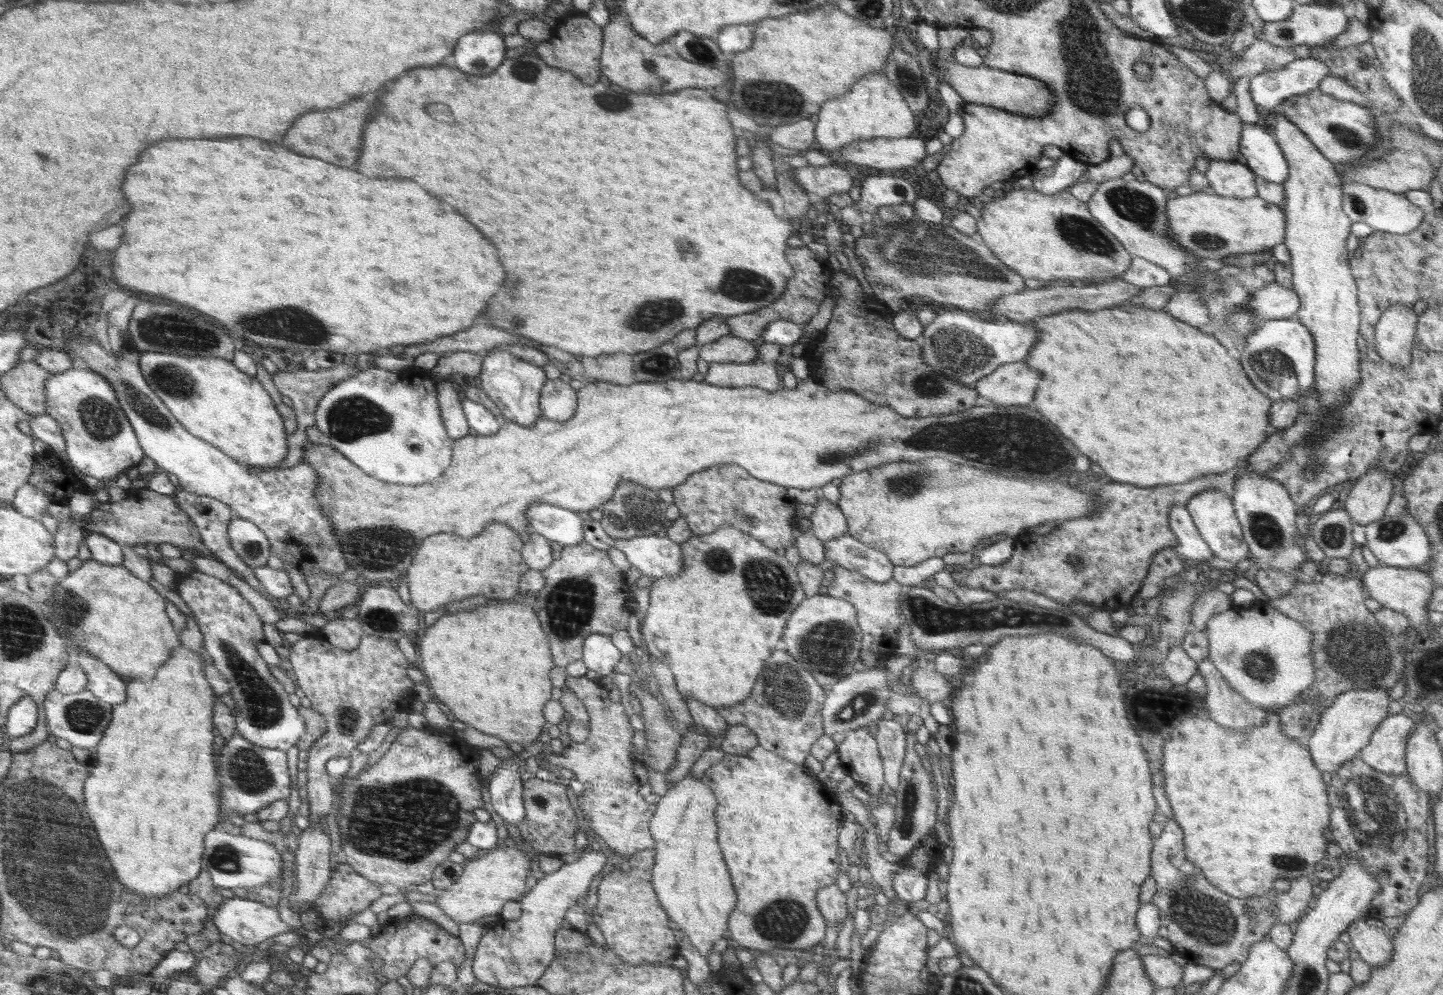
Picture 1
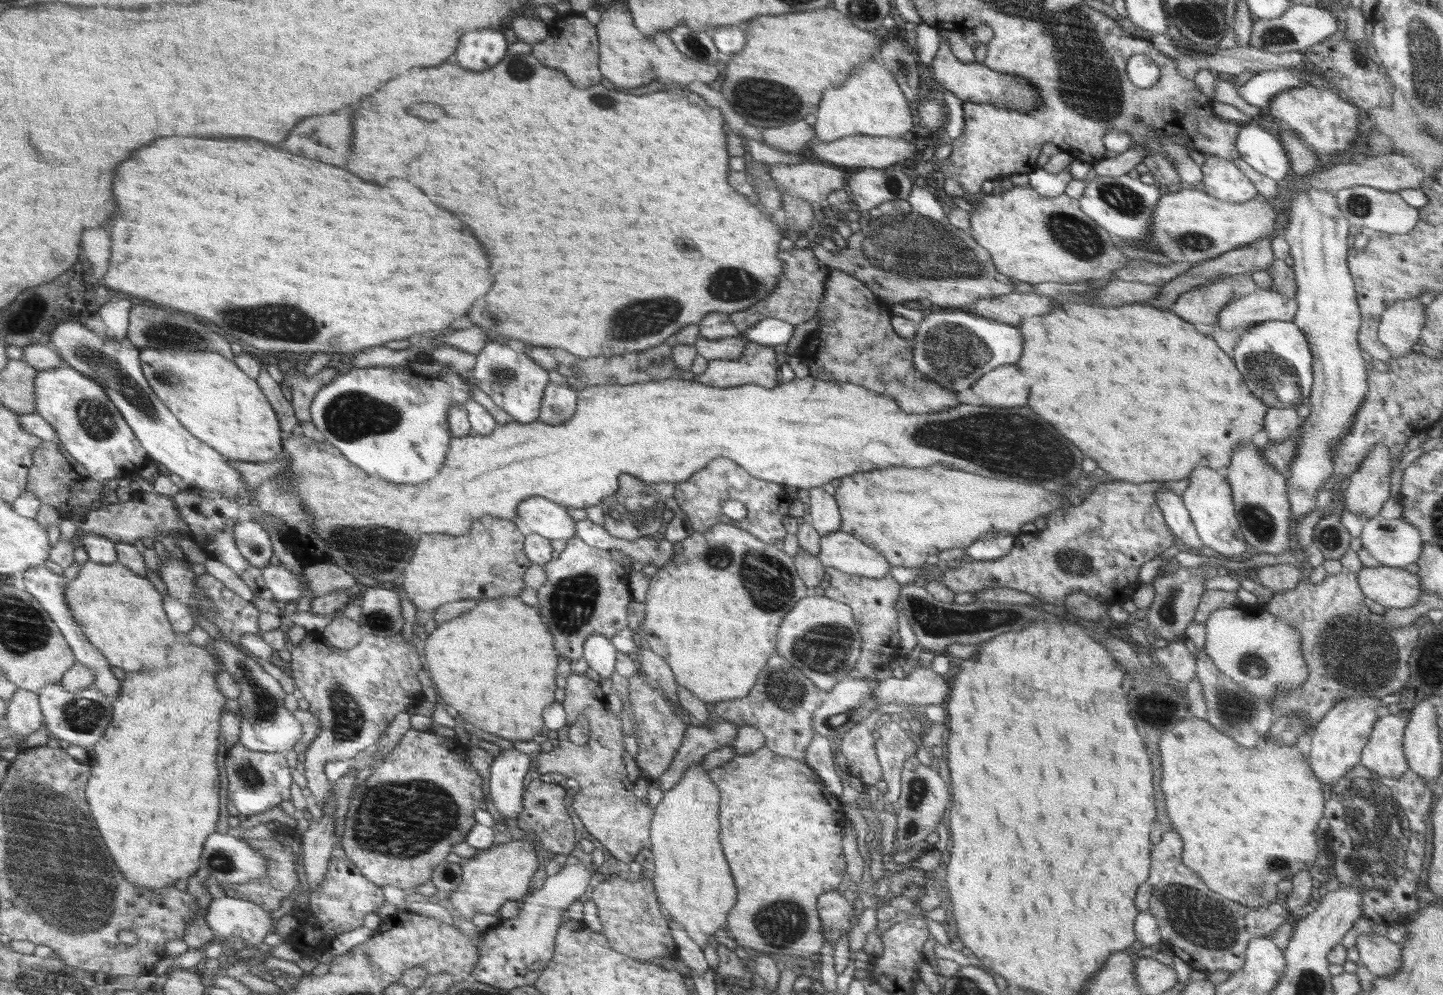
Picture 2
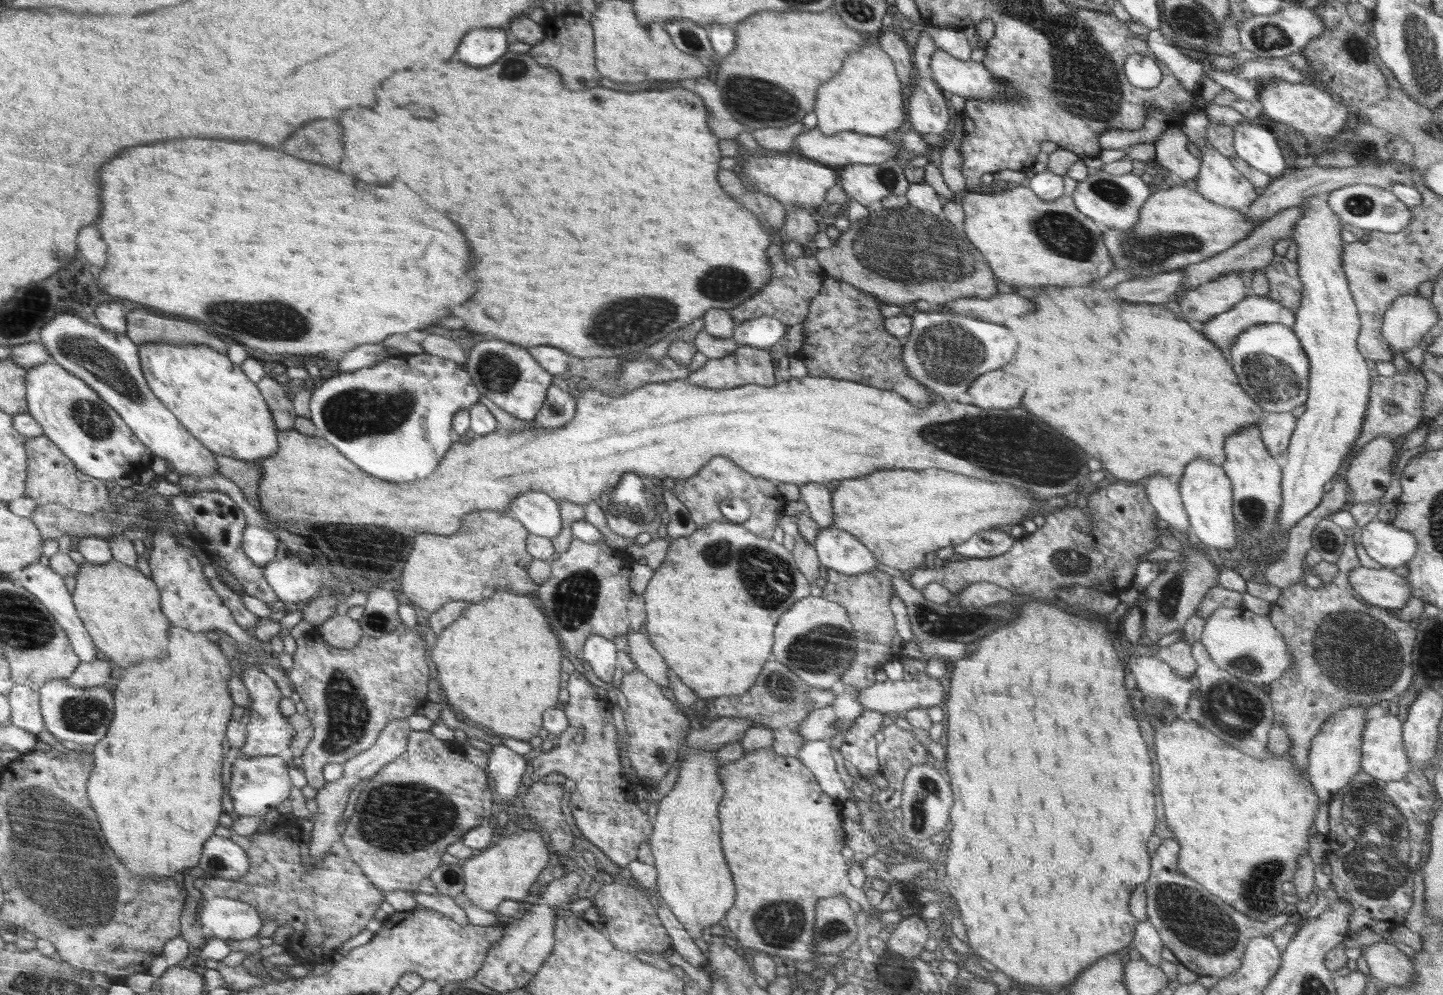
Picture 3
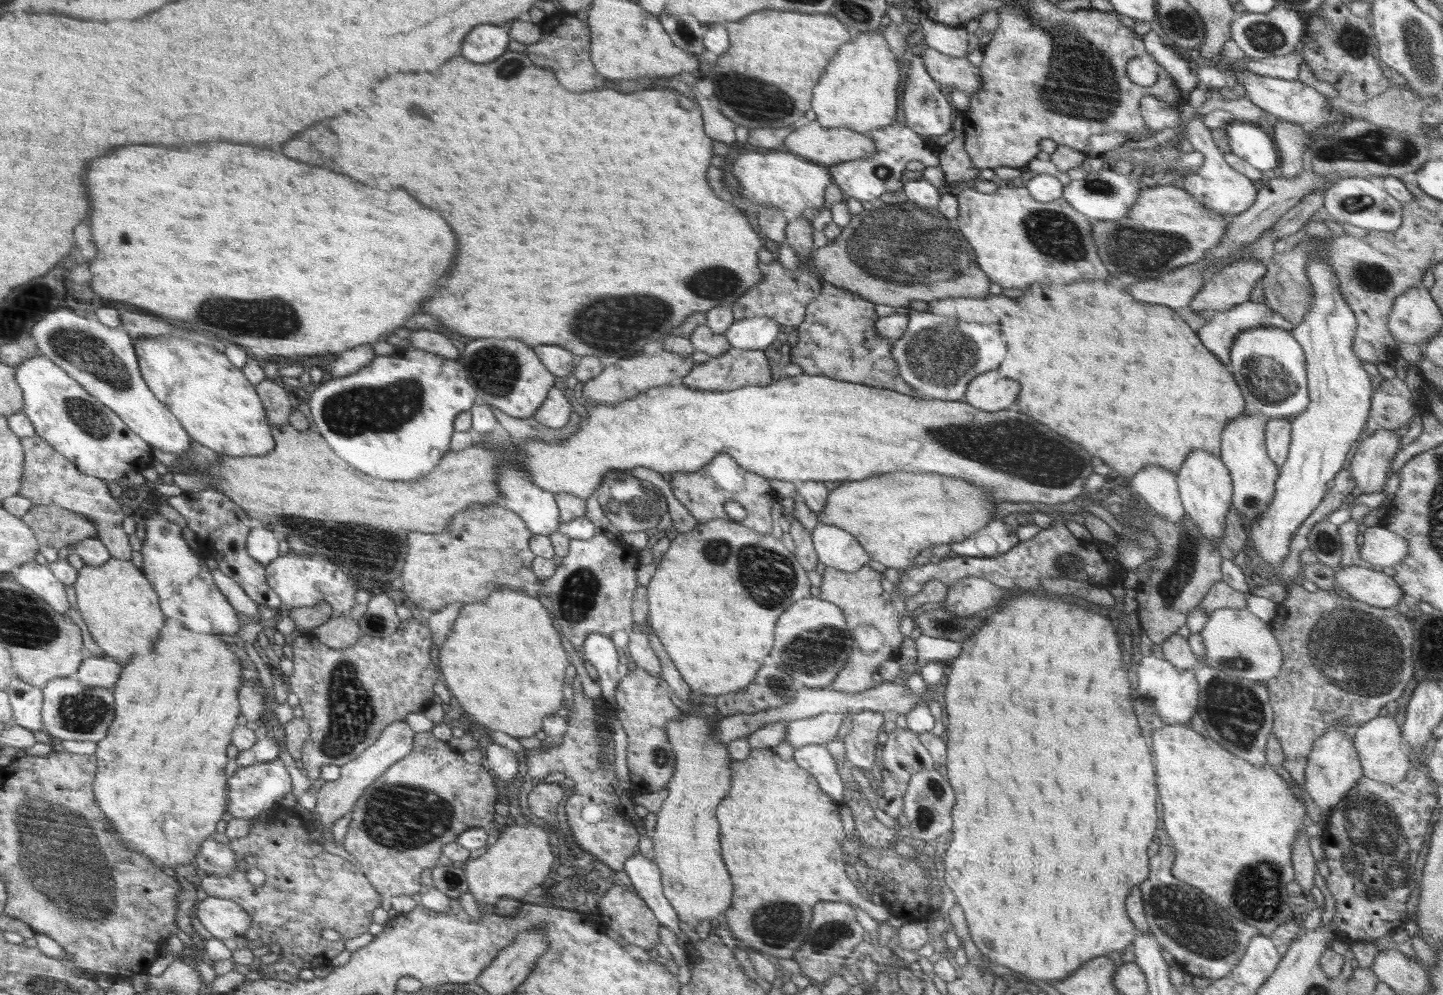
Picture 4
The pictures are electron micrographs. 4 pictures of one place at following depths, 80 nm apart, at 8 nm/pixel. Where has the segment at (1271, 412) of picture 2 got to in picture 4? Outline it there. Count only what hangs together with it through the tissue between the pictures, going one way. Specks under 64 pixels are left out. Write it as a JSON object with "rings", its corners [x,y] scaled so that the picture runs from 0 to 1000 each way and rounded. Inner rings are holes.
{"rings":[[[888,419],[877,422],[877,447],[878,457],[886,470],[892,461],[895,443],[895,420]]]}

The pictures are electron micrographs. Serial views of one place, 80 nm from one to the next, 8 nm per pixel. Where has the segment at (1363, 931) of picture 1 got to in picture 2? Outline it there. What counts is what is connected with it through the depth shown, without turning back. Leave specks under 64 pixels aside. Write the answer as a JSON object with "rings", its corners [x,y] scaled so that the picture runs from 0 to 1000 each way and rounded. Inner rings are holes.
{"rings":[[[954,939],[942,940],[940,953],[942,957],[942,969],[953,981],[965,981],[970,976],[972,969],[972,951],[966,948],[960,941]]]}

